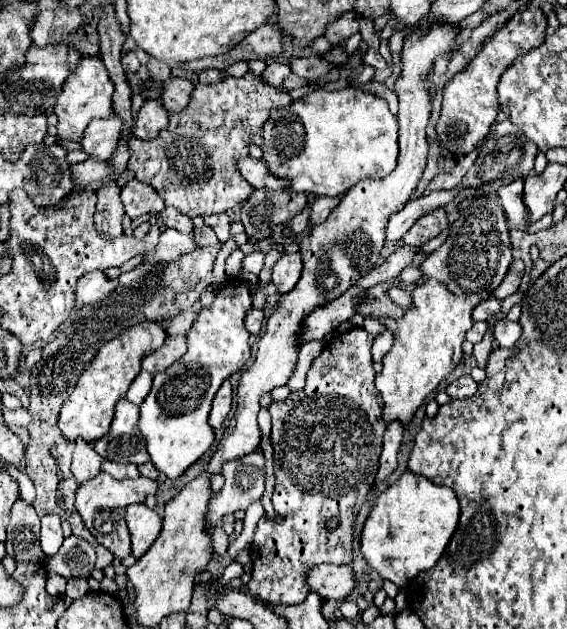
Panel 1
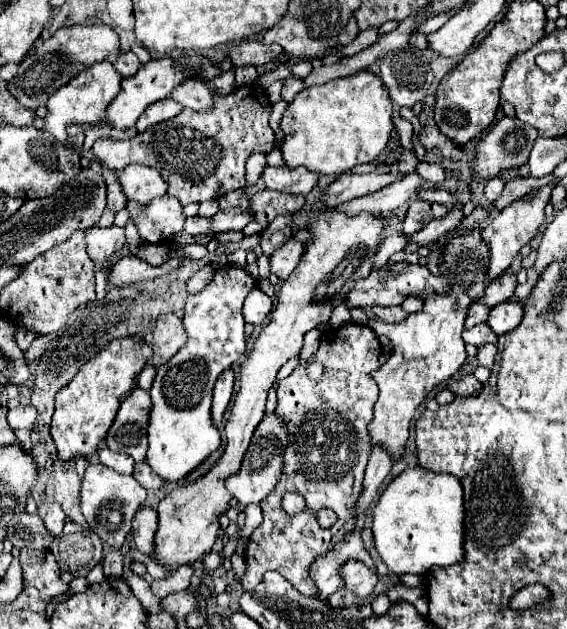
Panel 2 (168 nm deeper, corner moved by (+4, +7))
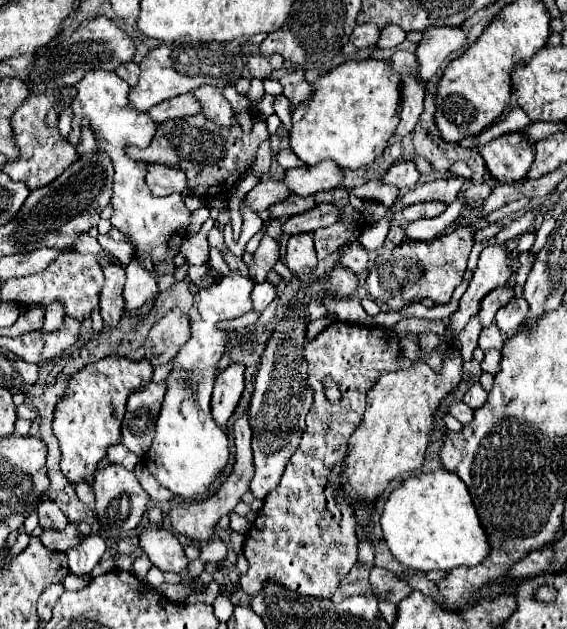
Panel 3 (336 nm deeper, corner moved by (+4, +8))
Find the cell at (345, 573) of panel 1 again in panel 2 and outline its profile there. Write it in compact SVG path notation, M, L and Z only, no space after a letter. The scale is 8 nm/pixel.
M360 560L344 562L344 566L340 566L340 576L342 576L344 586L348 590L352 590L358 598L368 598L376 586L376 582L378 582L374 570L370 570Z

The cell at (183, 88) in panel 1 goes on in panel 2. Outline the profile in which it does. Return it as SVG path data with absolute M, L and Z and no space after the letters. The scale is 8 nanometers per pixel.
M184 80L178 88L174 88L170 98L180 102L184 108L208 110L208 106L212 106L210 88L212 86L208 82L202 82L202 80Z

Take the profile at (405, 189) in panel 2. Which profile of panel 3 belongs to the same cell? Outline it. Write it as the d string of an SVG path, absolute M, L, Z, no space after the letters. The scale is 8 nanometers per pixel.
M318 205L316 209L310 209L308 213L300 213L284 221L282 231L286 235L298 235L306 231L316 231L318 227L328 227L336 221L340 221L340 213L336 213L334 205Z

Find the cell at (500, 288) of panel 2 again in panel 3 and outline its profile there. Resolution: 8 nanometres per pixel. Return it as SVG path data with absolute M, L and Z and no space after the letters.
M498 287L498 289L490 291L490 293L484 297L484 301L482 301L482 305L480 305L480 311L478 311L478 317L480 317L482 327L490 327L492 321L494 321L496 311L498 311L504 303L508 303L512 297L514 297L514 291L512 291L512 289L506 289L506 287Z

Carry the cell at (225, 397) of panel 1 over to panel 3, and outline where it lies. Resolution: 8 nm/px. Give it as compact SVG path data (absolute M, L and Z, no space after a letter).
M230 363L230 367L216 377L214 393L212 393L212 417L220 427L226 427L228 419L232 417L232 413L242 397L242 391L244 391L244 363Z

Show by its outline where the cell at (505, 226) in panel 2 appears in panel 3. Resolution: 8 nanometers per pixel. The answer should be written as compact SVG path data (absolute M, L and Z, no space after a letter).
M494 245L482 251L474 277L468 283L466 293L462 295L458 311L450 315L448 331L442 337L450 347L456 345L458 333L466 327L470 317L478 313L480 301L486 297L486 293L496 287L502 287L510 279L510 273L512 273L512 267L510 267L510 259L504 253L504 245Z

